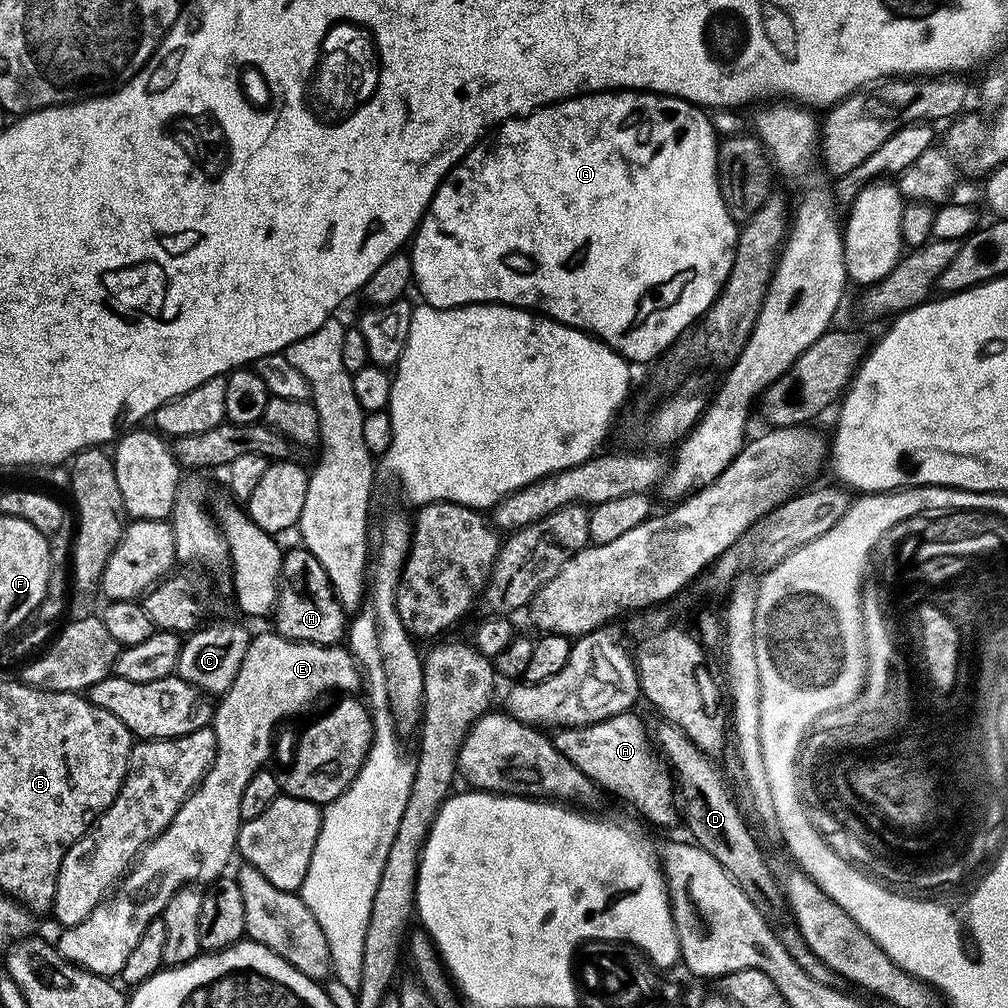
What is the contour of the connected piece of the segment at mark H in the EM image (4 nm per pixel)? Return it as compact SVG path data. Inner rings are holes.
M297 546L284 557L284 579L280 602L274 613L275 620L275 631L299 644L317 644L331 648L343 645L349 635L350 616L336 597L336 587L328 577L328 571L303 546Z

